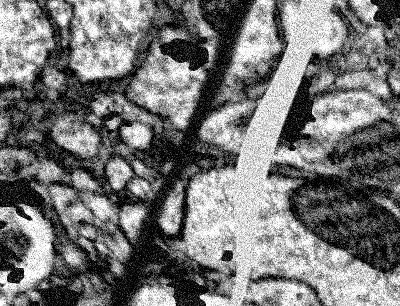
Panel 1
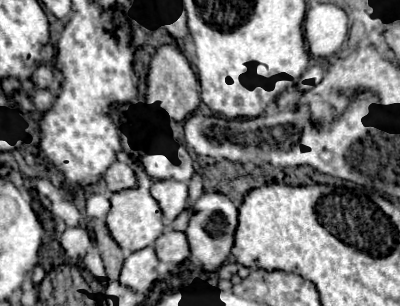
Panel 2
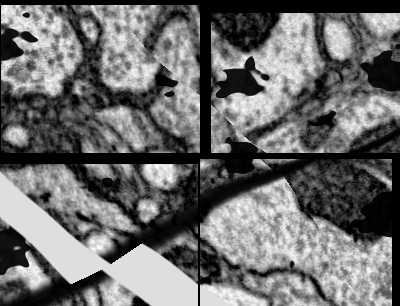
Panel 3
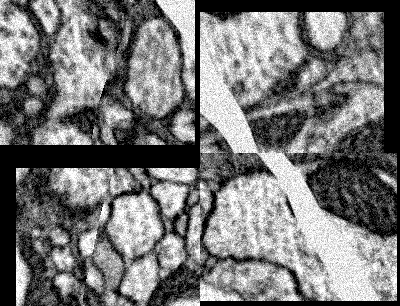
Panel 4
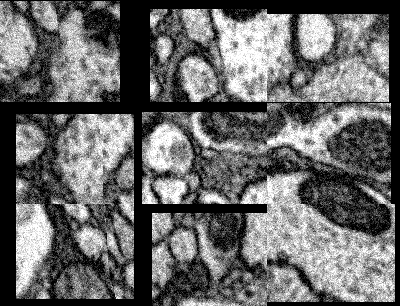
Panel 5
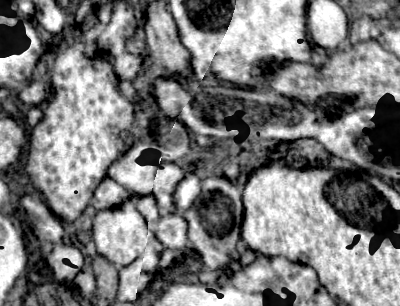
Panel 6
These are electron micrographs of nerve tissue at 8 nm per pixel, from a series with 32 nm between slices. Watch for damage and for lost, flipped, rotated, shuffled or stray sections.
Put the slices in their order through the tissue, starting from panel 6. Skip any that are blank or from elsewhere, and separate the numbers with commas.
6, 5, 2, 4, 1, 3

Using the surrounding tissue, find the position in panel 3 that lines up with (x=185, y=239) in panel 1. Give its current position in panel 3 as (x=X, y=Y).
(x=213, y=228)

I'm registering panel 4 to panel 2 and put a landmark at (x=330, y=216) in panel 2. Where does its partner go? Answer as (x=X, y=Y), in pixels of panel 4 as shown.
(x=326, y=191)

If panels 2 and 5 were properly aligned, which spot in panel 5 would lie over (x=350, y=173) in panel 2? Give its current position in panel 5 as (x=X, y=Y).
(x=331, y=158)

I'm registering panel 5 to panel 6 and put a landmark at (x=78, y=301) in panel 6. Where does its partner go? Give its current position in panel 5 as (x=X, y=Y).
(x=103, y=281)

